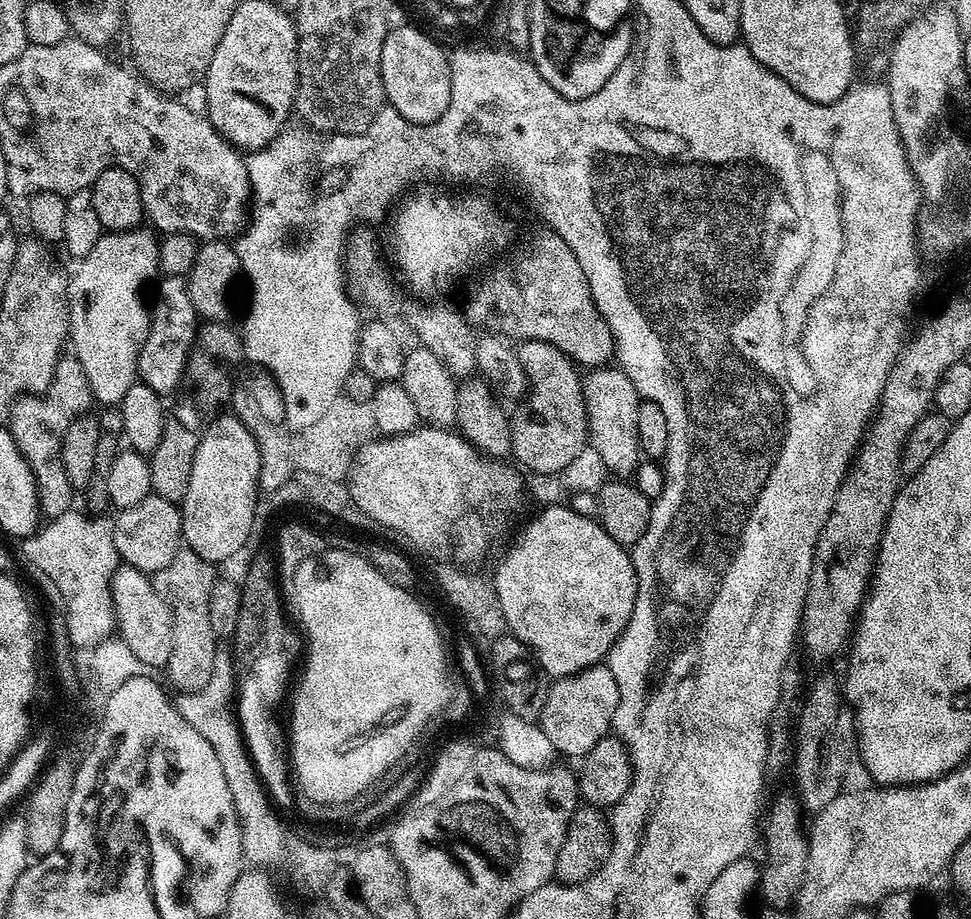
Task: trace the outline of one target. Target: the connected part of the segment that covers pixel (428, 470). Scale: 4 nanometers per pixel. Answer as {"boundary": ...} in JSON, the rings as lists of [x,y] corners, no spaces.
{"boundary":[[[418,426],[401,436],[374,438],[369,444],[363,444],[348,467],[346,483],[354,502],[358,502],[381,529],[389,528],[405,536],[414,547],[432,556],[480,560],[487,554],[492,539],[504,532],[504,516],[500,511],[510,507],[512,500],[520,496],[520,476],[504,463],[508,462],[484,455],[459,431]]]}

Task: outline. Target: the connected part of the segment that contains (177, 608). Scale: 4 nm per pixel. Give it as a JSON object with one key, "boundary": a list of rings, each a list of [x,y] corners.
{"boundary":[[[181,550],[174,554],[170,566],[151,573],[152,585],[170,606],[174,618],[174,646],[170,646],[170,658],[166,665],[167,683],[177,688],[180,694],[199,694],[210,682],[214,670],[214,654],[218,647],[218,637],[211,629],[209,621],[210,596],[217,584],[217,569],[210,562],[198,558],[198,554]]]}

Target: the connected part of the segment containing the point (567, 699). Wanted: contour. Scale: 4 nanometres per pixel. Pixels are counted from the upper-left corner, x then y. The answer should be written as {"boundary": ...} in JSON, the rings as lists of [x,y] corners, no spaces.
{"boundary":[[[607,663],[592,664],[581,672],[561,676],[548,684],[546,706],[542,706],[538,725],[561,757],[582,758],[594,750],[601,738],[612,732],[614,710],[618,710],[619,701],[618,682],[614,682],[614,674]]]}

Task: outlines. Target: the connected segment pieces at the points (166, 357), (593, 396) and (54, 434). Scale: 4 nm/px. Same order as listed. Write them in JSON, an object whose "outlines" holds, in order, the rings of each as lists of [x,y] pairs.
{"outlines":[[[[164,276],[159,284],[156,305],[153,303],[150,308],[148,337],[138,354],[136,370],[139,383],[150,386],[150,390],[154,390],[161,398],[168,398],[175,388],[177,391],[181,387],[184,379],[184,372],[188,368],[188,355],[193,341],[196,340],[198,317],[194,302],[190,302],[185,277]]],[[[619,367],[593,368],[583,373],[584,405],[588,419],[589,447],[594,448],[611,475],[633,475],[642,453],[638,442],[638,406],[641,397],[630,378]]],[[[68,354],[60,359],[52,385],[39,394],[25,394],[12,403],[6,427],[11,432],[18,450],[28,459],[30,470],[36,479],[40,511],[45,517],[53,518],[73,507],[73,486],[66,476],[62,464],[62,440],[64,431],[74,418],[85,415],[93,407],[90,382],[86,382],[86,370]]]]}

